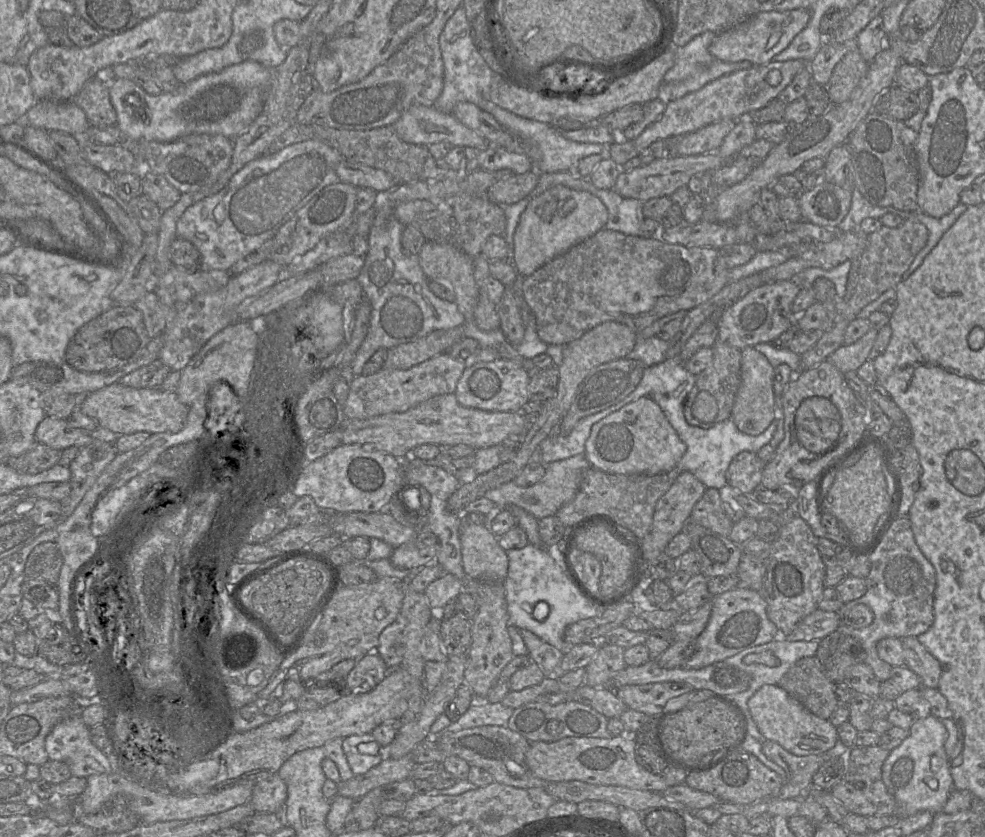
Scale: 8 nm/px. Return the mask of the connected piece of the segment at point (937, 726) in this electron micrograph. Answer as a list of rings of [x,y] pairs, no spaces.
[[[930,714],[926,718],[915,719],[909,729],[908,737],[890,751],[882,766],[882,780],[897,802],[897,814],[900,819],[921,811],[933,815],[939,812],[954,789],[945,751],[948,732],[944,724]]]

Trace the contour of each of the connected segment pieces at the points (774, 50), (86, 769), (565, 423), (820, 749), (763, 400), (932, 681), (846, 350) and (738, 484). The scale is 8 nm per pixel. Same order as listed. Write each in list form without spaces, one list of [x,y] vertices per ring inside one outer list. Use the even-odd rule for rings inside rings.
[[[795,9],[784,12],[762,10],[743,24],[725,31],[716,33],[709,52],[723,62],[750,61],[755,65],[764,65],[785,50],[794,37],[800,33],[810,20],[810,12],[806,9]]]
[[[81,717],[57,723],[45,739],[45,750],[50,760],[66,763],[71,776],[87,778],[112,772],[108,756],[92,743],[90,728]]]
[[[621,358],[601,364],[592,369],[580,383],[569,410],[562,418],[559,424],[559,434],[570,434],[575,425],[582,418],[615,405],[628,396],[639,384],[645,368],[646,367],[639,361]]]
[[[763,685],[748,700],[748,708],[765,739],[777,742],[796,756],[824,754],[839,740],[837,728],[828,719],[822,719],[811,713],[778,685]]]
[[[745,347],[741,350],[740,386],[734,400],[731,419],[737,428],[747,435],[760,435],[776,418],[774,369],[767,357],[754,347]]]
[[[908,636],[901,639],[905,666],[921,679],[921,686],[938,688],[941,677],[939,661],[921,644],[917,637]]]
[[[870,329],[865,335],[851,345],[842,345],[826,360],[843,374],[857,371],[868,360],[869,352],[877,338],[878,330]]]
[[[742,451],[730,462],[725,478],[727,486],[733,491],[752,494],[761,486],[765,463],[757,453]]]

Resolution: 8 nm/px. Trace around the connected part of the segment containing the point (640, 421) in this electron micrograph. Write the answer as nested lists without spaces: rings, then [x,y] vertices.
[[[640,397],[592,426],[585,456],[591,467],[605,473],[655,475],[677,467],[686,449],[659,405],[649,397]]]

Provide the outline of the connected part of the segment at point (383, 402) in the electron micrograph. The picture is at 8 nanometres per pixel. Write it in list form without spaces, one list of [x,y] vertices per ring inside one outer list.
[[[441,353],[405,370],[382,367],[371,375],[357,375],[343,405],[344,416],[347,420],[361,420],[388,413],[401,413],[434,396],[455,393],[464,369],[464,361]]]

